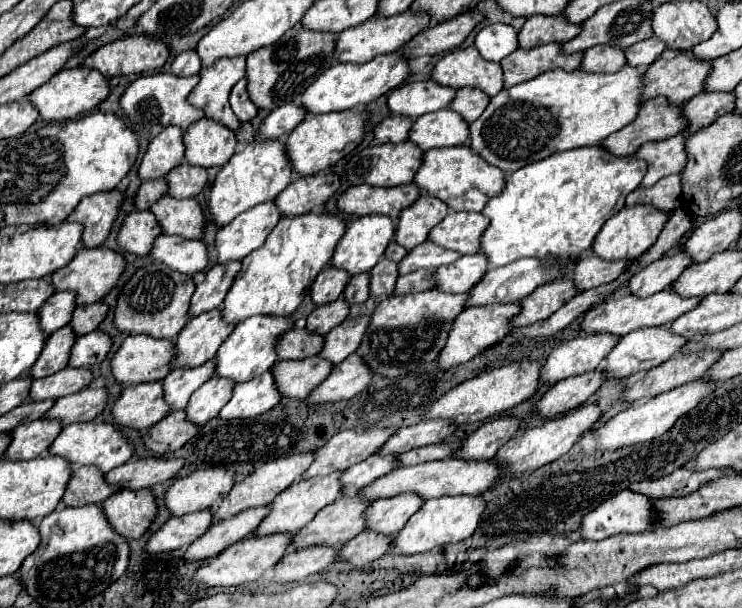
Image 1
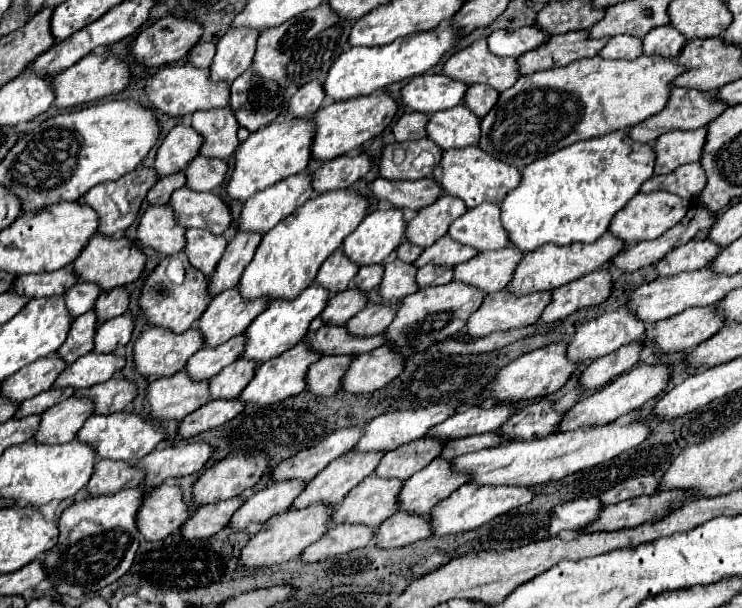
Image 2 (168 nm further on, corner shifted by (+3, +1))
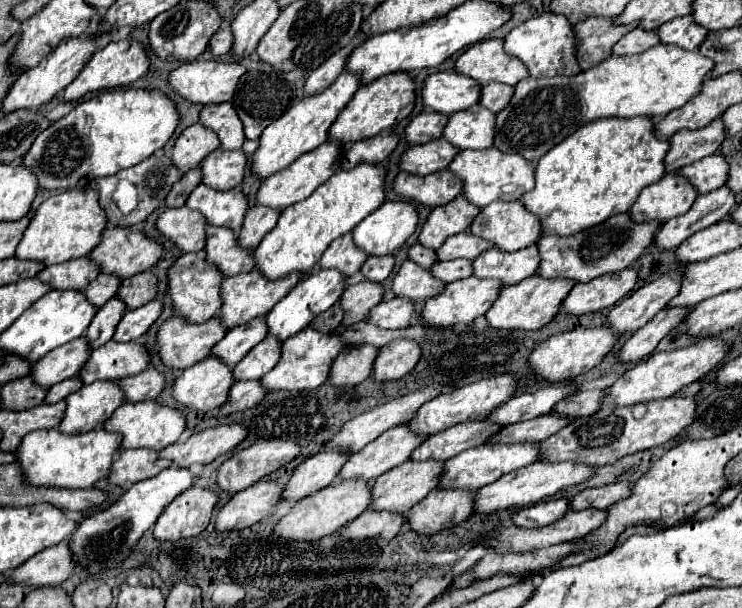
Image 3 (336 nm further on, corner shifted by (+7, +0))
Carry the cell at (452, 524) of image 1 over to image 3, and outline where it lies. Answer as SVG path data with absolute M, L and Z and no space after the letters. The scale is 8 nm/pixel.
M532 463L526 467L520 467L518 471L506 473L502 475L498 481L478 489L478 501L476 501L476 513L494 513L494 511L502 511L502 509L512 509L512 507L526 507L526 505L534 505L546 497L556 495L560 489L566 489L570 485L582 485L586 483L586 479L590 479L594 473L598 471L598 467L590 467L590 465L582 465L582 463Z

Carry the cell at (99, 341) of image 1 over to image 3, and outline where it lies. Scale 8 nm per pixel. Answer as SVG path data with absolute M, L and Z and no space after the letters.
M154 299L154 301L138 307L138 309L126 311L126 315L122 317L122 321L116 327L114 341L126 343L126 341L134 341L134 339L142 337L156 323L162 309L164 309L164 303Z

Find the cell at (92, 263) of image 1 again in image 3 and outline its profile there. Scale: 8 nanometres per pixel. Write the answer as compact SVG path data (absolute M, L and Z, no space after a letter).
M108 227L102 235L102 243L90 253L90 257L102 267L102 273L118 275L120 279L134 277L162 257L162 245L132 227Z

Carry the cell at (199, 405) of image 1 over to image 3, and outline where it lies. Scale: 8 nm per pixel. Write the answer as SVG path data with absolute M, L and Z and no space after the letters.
M268 335L234 367L236 381L262 379L262 375L266 375L278 363L280 351L282 351L282 341L274 339L274 335Z

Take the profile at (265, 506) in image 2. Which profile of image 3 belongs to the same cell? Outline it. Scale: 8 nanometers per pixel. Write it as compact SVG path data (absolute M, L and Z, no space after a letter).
M322 449L320 453L306 457L302 465L294 471L292 479L286 485L284 499L300 501L306 495L316 493L322 487L328 487L336 477L342 465L346 463L348 453L338 449Z

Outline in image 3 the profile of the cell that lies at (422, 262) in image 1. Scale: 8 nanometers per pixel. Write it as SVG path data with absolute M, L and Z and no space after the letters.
M458 233L450 239L446 239L446 243L436 251L438 253L438 261L450 261L450 259L476 259L480 253L484 253L486 249L494 247L494 243L476 237L472 233Z

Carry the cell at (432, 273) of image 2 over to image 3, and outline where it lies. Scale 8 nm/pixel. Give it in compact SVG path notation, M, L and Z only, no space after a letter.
M454 259L454 261L440 261L432 269L436 279L452 283L458 279L466 279L472 275L472 261L470 259Z

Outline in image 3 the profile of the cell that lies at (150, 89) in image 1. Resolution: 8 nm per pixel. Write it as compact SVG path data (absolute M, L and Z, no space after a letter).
M198 59L198 61L184 63L176 71L172 71L170 85L174 87L176 93L180 93L184 99L188 99L192 103L202 103L202 105L224 103L224 101L232 99L238 79L244 73L246 73L246 67L240 63L234 63L230 59Z

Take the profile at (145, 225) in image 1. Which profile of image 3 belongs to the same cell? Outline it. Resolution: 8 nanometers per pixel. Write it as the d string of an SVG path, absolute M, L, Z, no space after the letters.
M188 207L178 209L166 209L158 221L156 227L172 239L182 253L188 251L200 251L206 247L206 219Z

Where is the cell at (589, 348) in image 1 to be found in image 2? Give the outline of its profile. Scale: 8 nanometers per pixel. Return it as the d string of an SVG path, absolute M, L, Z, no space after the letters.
M628 310L606 312L596 320L580 324L574 340L568 344L570 362L588 362L612 354L620 346L642 338L646 326Z

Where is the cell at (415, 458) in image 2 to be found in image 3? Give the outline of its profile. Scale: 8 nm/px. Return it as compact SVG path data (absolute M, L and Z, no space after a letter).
M466 421L456 427L450 427L446 431L440 431L436 435L430 435L426 443L422 443L414 453L412 461L446 461L466 449L484 445L492 435L496 435L502 429L502 425L490 423L490 421Z

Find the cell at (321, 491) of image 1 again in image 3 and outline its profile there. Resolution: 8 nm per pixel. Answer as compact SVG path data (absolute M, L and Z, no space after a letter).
M398 425L382 433L358 453L350 455L340 471L340 479L362 477L366 481L374 481L378 475L408 461L412 451L418 449L418 445L426 441L426 437L428 435L414 435L406 425Z

